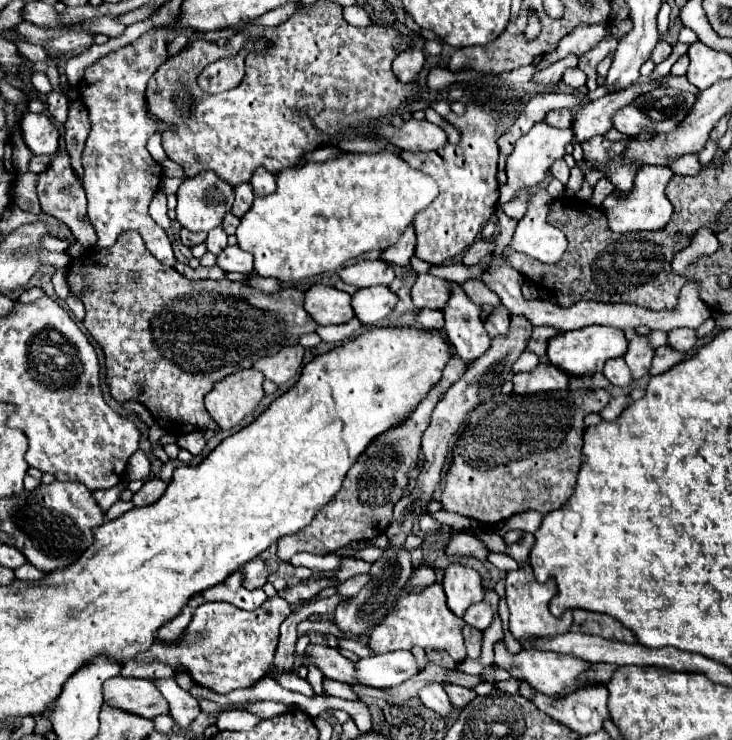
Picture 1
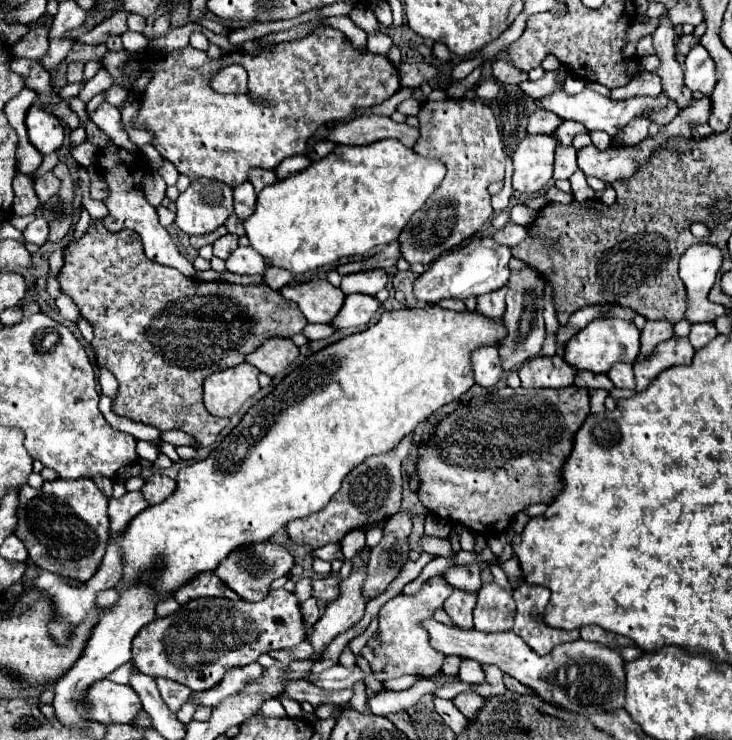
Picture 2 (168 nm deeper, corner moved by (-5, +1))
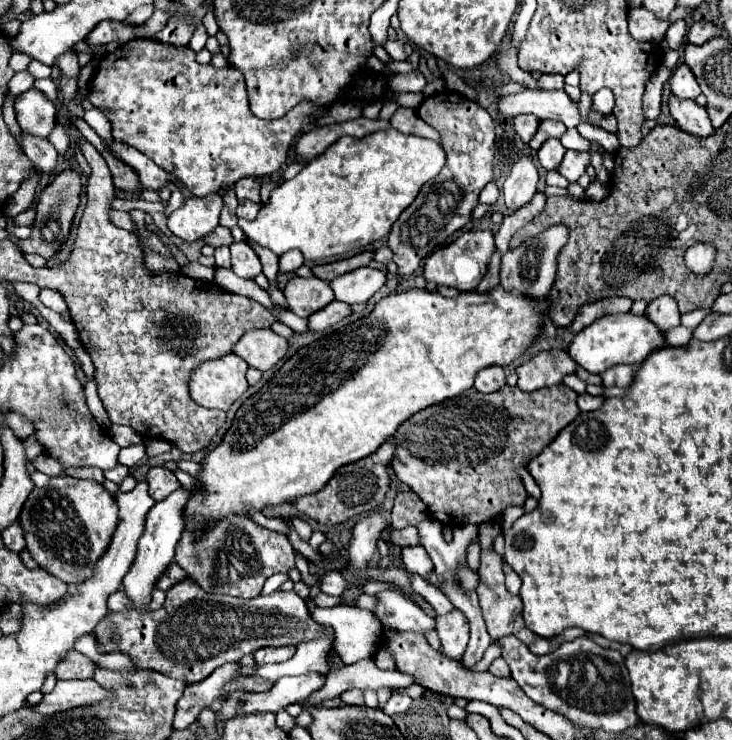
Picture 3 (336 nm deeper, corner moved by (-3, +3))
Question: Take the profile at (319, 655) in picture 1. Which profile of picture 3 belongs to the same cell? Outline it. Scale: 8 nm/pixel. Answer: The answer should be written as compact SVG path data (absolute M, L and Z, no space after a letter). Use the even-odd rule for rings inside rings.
M263 647L259 651L255 651L255 661L257 665L265 665L265 663L281 663L293 657L295 647Z

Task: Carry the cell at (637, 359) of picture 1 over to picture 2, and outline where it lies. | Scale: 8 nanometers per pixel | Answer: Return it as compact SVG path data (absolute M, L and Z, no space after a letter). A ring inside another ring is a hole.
M647 321L641 331L641 355L647 357L653 347L661 341L667 341L673 337L673 323L669 321Z

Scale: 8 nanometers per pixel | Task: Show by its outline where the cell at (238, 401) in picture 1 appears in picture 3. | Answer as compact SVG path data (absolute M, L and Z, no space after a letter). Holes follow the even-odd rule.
M225 355L215 361L201 363L191 373L189 393L195 403L207 409L229 411L229 407L247 391L245 379L249 365L237 355Z

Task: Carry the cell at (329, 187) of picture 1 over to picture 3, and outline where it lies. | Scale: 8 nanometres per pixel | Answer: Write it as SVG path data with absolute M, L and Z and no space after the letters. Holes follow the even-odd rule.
M397 129L377 131L361 139L343 137L333 143L325 153L311 159L307 167L289 181L279 183L269 197L269 203L261 205L255 221L241 221L243 233L261 247L283 255L291 249L299 249L307 261L317 261L331 255L343 255L353 249L363 249L389 235L393 223L413 203L421 187L435 179L445 165L445 151L437 141L421 139L415 135L399 133Z

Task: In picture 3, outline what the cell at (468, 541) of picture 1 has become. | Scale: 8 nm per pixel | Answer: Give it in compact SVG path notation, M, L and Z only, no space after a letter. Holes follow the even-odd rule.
M405 527L405 529L393 529L391 531L391 541L399 547L411 547L411 545L421 545L417 529L415 527Z

